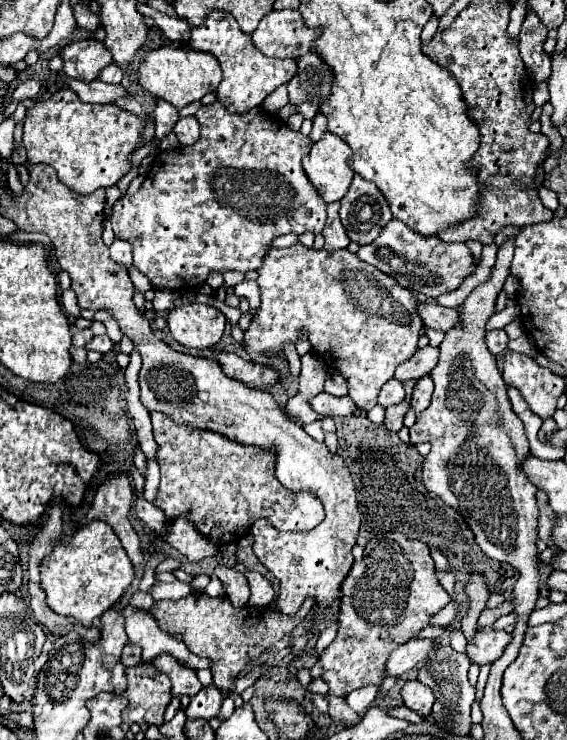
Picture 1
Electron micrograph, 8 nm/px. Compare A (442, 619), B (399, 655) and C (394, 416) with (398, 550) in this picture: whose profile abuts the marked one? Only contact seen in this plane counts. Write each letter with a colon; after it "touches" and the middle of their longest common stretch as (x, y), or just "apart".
A: touches (438, 611)
B: touches (392, 651)
C: apart

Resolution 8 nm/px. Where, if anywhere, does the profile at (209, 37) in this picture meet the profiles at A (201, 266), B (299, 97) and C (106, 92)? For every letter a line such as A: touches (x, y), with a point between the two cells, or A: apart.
A: touches (235, 112)
B: touches (296, 71)
C: apart

